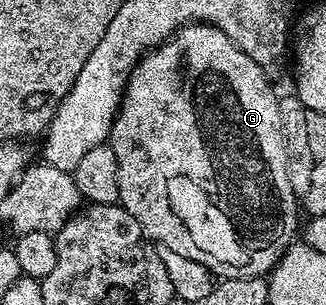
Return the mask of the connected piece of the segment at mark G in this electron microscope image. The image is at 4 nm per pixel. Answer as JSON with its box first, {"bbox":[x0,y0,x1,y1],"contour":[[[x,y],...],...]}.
{"bbox":[108,23,300,280],"contour":[[[192,23],[185,28],[179,28],[169,40],[158,45],[157,48],[146,53],[138,61],[130,81],[126,84],[126,94],[122,97],[122,107],[118,109],[118,116],[110,131],[108,141],[110,149],[116,154],[118,163],[118,181],[120,182],[119,201],[136,222],[146,231],[151,241],[169,246],[187,258],[208,266],[208,270],[215,277],[227,280],[228,278],[252,278],[253,276],[266,276],[274,271],[282,256],[295,243],[294,231],[298,228],[298,212],[300,216],[300,200],[294,195],[292,182],[288,182],[288,162],[286,161],[286,147],[284,134],[280,126],[280,106],[278,105],[279,93],[274,93],[274,88],[269,84],[268,73],[228,34],[224,34],[211,24]]]}

